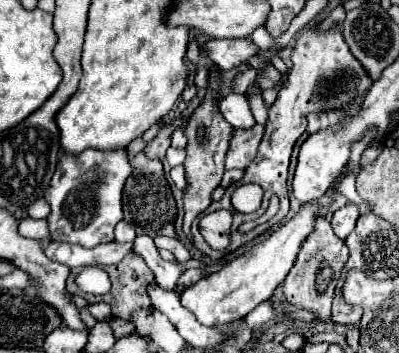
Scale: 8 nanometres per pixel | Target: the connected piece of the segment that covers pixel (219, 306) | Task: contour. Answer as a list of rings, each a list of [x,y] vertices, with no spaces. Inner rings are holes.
[[[345,167],[329,185],[329,189],[315,201],[309,201],[305,205],[301,205],[299,213],[285,221],[283,225],[279,225],[265,241],[253,245],[251,249],[247,249],[243,255],[239,255],[237,259],[229,261],[221,271],[213,273],[207,279],[197,281],[195,285],[187,287],[187,291],[183,291],[181,295],[181,303],[197,317],[197,321],[201,321],[203,325],[219,325],[219,323],[231,323],[235,319],[243,319],[249,311],[253,311],[261,301],[269,299],[275,291],[277,285],[281,285],[287,277],[287,273],[291,271],[291,267],[295,265],[295,259],[301,251],[303,241],[309,237],[309,233],[315,229],[315,221],[319,215],[323,215],[323,211],[327,211],[333,205],[333,197],[337,193],[337,183],[343,181],[349,175],[349,167]]]

